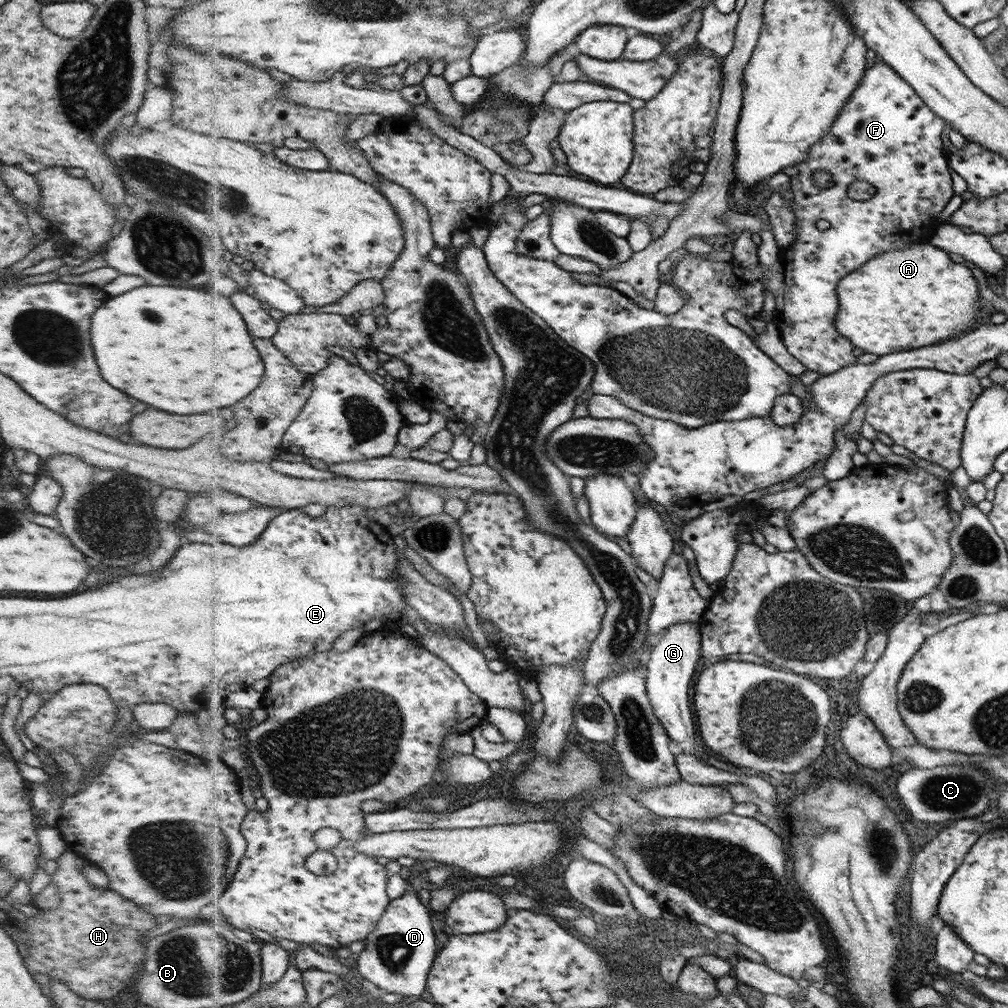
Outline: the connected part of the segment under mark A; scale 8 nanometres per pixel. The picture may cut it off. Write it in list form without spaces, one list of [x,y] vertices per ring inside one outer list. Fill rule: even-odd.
[[[928,242],[906,245],[902,249],[874,256],[868,262],[865,262],[862,268],[858,268],[858,272],[852,272],[846,280],[842,280],[842,284],[838,286],[838,298],[842,300],[842,308],[838,310],[838,332],[842,332],[842,336],[846,336],[848,340],[854,340],[854,344],[858,344],[858,348],[862,348],[862,350],[866,350],[870,354],[877,354],[878,356],[894,352],[904,352],[904,350],[914,350],[914,348],[922,348],[922,346],[932,346],[932,344],[944,342],[944,340],[948,340],[952,336],[958,336],[960,332],[968,332],[970,326],[972,326],[972,322],[980,318],[980,310],[978,310],[980,308],[980,304],[978,304],[980,290],[978,290],[978,282],[972,276],[972,272],[966,266],[962,266],[961,262],[958,264],[956,260],[952,260],[944,252],[944,249],[940,250],[940,248]]]

